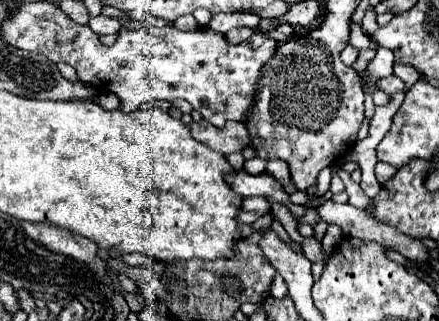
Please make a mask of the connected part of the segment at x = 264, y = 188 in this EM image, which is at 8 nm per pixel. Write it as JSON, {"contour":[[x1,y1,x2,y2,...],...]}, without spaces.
{"contour":[[242,168,242,170,236,170,234,174,226,176,226,180,228,180,230,188,240,196,268,196,268,198,284,204,296,220,300,220,306,214,306,208,298,206,298,204,292,204,288,200,288,194,284,192,284,188,268,172,262,172,262,174,254,176,254,174,248,174]]}

